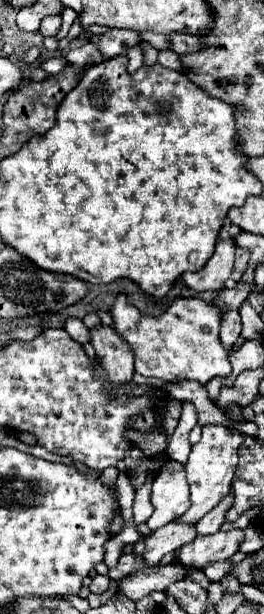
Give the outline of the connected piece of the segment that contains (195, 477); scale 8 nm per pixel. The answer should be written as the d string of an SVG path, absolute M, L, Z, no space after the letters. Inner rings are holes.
M213 424L203 426L201 440L191 448L189 460L185 464L187 482L191 486L191 508L185 514L181 514L181 518L175 518L173 522L181 522L181 524L199 522L209 510L213 510L217 506L217 502L221 502L221 498L225 498L225 494L231 492L239 446L241 446L239 432L235 432L231 428L223 428L223 426L213 426Z

